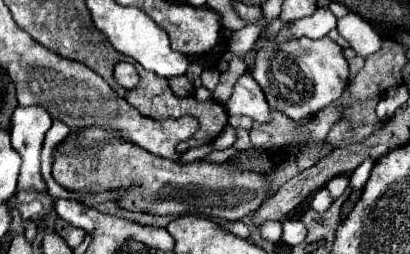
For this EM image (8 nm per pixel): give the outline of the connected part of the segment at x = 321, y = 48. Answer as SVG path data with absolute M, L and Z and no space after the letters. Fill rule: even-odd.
M272 18L270 22L264 24L256 44L258 44L258 52L254 56L254 66L252 66L252 78L260 84L266 102L270 104L272 110L280 110L282 114L286 114L292 120L302 120L308 114L314 114L322 108L326 108L330 102L338 100L346 80L348 80L348 62L342 56L342 50L336 42L332 42L328 36L324 36L322 40L312 40L312 38L292 38L286 42L276 42L274 36L278 36L278 32L288 26L288 22L280 22L280 18ZM294 62L298 64L298 68L306 74L306 78L310 82L302 82L294 94Z

